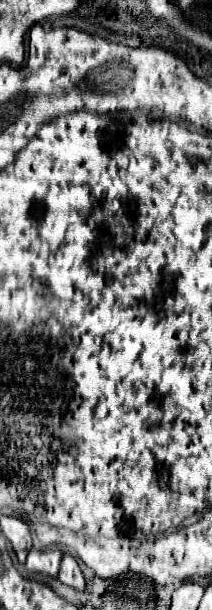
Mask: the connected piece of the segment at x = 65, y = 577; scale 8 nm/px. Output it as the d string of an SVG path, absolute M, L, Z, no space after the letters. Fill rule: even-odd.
M63 554L61 572L57 574L57 578L59 578L61 584L67 584L71 588L77 588L77 590L83 590L85 588L85 578L83 578L83 574L79 570L77 560L71 554Z

